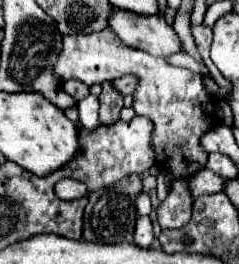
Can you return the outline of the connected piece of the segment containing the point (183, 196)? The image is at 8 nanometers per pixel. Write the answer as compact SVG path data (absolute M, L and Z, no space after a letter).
M111 28L93 34L63 36L63 50L59 54L57 66L53 66L53 74L57 74L57 82L61 84L73 78L85 82L87 86L103 84L125 74L137 78L133 110L137 116L145 116L153 122L153 150L157 154L157 166L171 176L169 196L157 210L159 226L183 228L191 218L193 204L189 180L199 170L203 170L207 162L207 152L201 146L201 134L205 134L209 126L217 124L217 110L211 106L211 96L203 86L203 78L185 68L171 66L163 58L155 58L143 50L123 46Z

